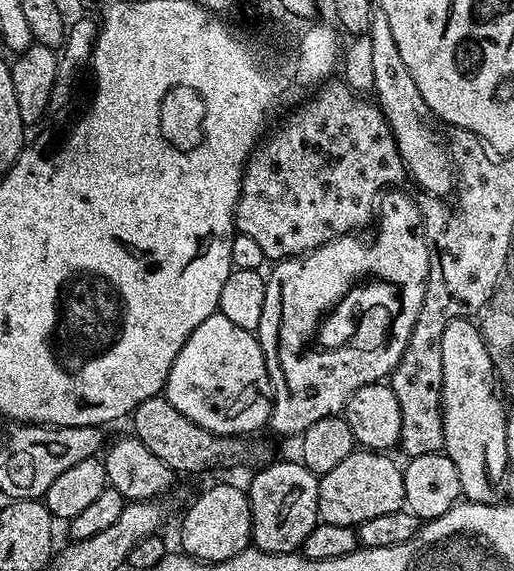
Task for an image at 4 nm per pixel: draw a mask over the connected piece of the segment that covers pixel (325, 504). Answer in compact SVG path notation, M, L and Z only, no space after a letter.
M355 450L344 458L328 474L324 474L318 481L318 518L323 524L332 526L357 525L368 522L368 518L377 518L380 514L392 514L403 511L406 499L404 498L404 478L402 468L394 460L389 460L389 455L369 450Z

